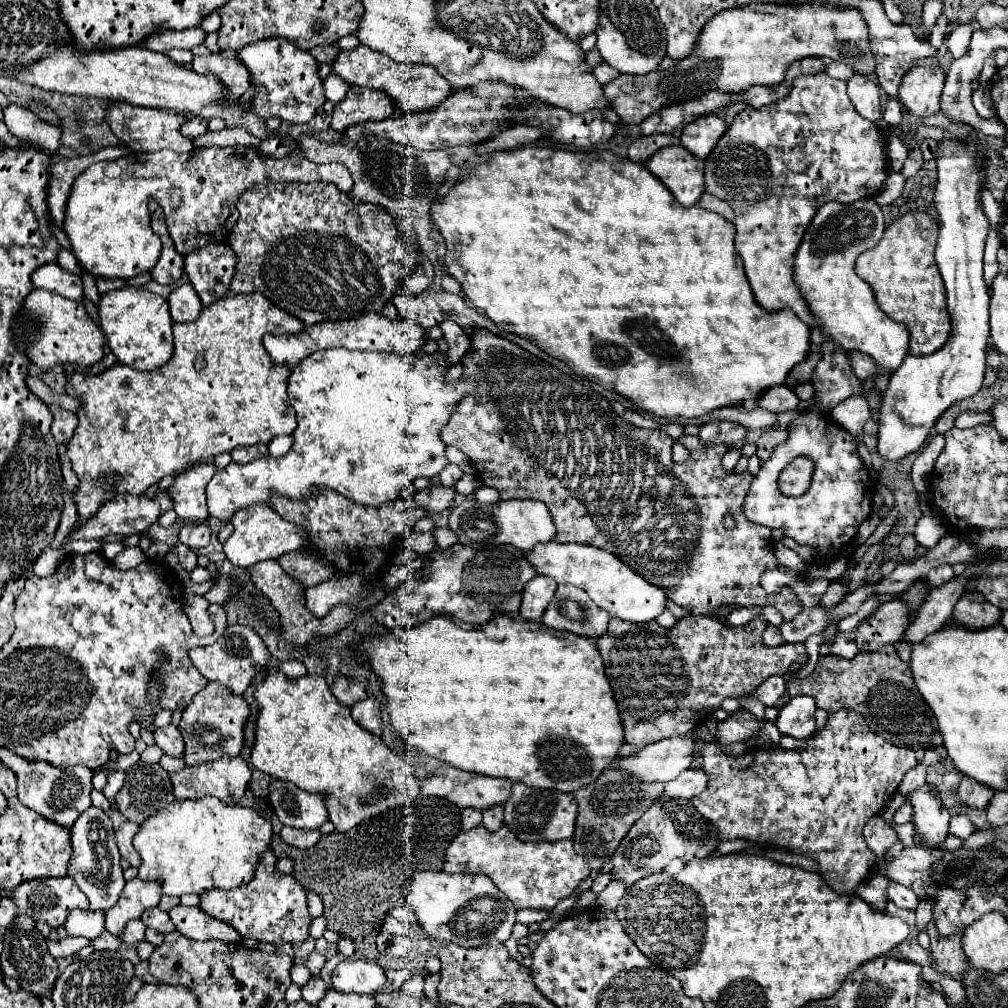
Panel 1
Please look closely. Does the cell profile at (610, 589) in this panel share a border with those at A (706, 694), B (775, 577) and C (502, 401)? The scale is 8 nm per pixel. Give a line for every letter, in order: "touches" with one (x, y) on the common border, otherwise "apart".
A: touches (631, 621)
B: apart
C: touches (620, 561)

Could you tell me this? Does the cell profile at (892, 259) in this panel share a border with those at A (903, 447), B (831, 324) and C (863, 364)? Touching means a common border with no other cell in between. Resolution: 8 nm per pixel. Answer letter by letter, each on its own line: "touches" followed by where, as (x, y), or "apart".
A: touches (945, 296)
B: touches (874, 294)
C: apart

